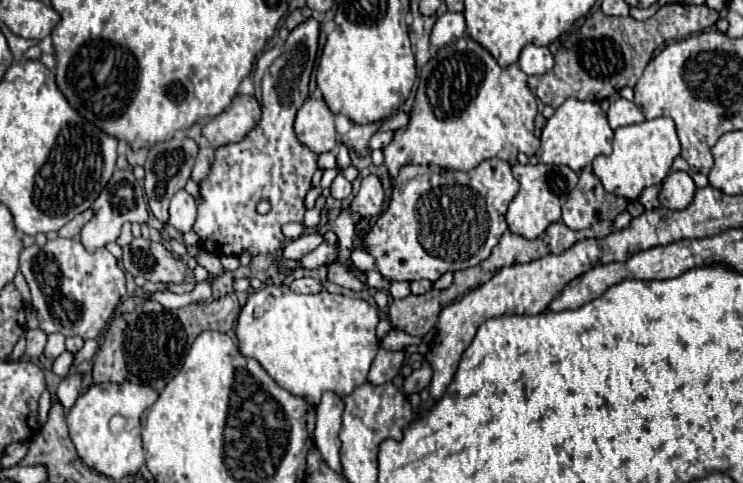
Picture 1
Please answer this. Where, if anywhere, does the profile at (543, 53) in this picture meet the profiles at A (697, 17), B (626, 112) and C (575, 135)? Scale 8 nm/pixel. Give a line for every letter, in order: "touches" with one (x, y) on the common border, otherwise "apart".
A: touches (548, 70)
B: apart
C: apart

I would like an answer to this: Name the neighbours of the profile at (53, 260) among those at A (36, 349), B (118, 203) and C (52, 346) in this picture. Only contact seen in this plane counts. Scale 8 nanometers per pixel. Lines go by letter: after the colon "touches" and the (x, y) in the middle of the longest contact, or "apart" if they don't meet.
A: touches (42, 330)
B: touches (86, 246)
C: touches (59, 332)

